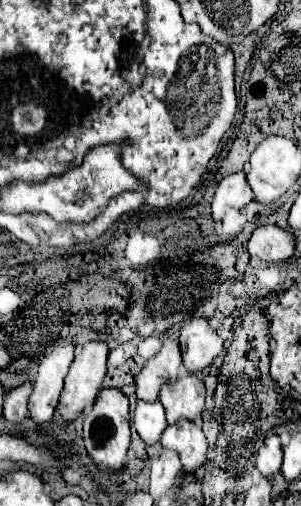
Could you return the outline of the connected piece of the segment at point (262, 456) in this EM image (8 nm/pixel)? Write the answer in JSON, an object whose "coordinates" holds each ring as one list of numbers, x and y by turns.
{"coordinates":[[268,435,256,451,256,467,262,471,264,477,272,479,274,473,280,471,282,465,282,449,278,435]]}

